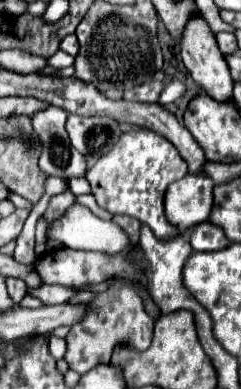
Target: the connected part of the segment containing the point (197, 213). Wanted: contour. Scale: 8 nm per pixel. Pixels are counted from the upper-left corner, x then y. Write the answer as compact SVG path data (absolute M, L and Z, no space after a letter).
M191 176L173 182L165 194L167 220L179 232L187 232L203 224L211 216L213 206L213 180L209 176Z

